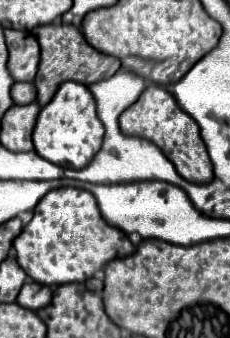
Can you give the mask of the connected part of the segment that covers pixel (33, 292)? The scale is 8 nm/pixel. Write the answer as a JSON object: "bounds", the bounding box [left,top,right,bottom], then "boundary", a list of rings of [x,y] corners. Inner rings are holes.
{"bounds":[16,282,52,310],"boundary":[[[28,282],[20,290],[16,302],[28,310],[40,310],[52,302],[52,290],[50,290],[50,286],[44,286],[38,282]]]}

